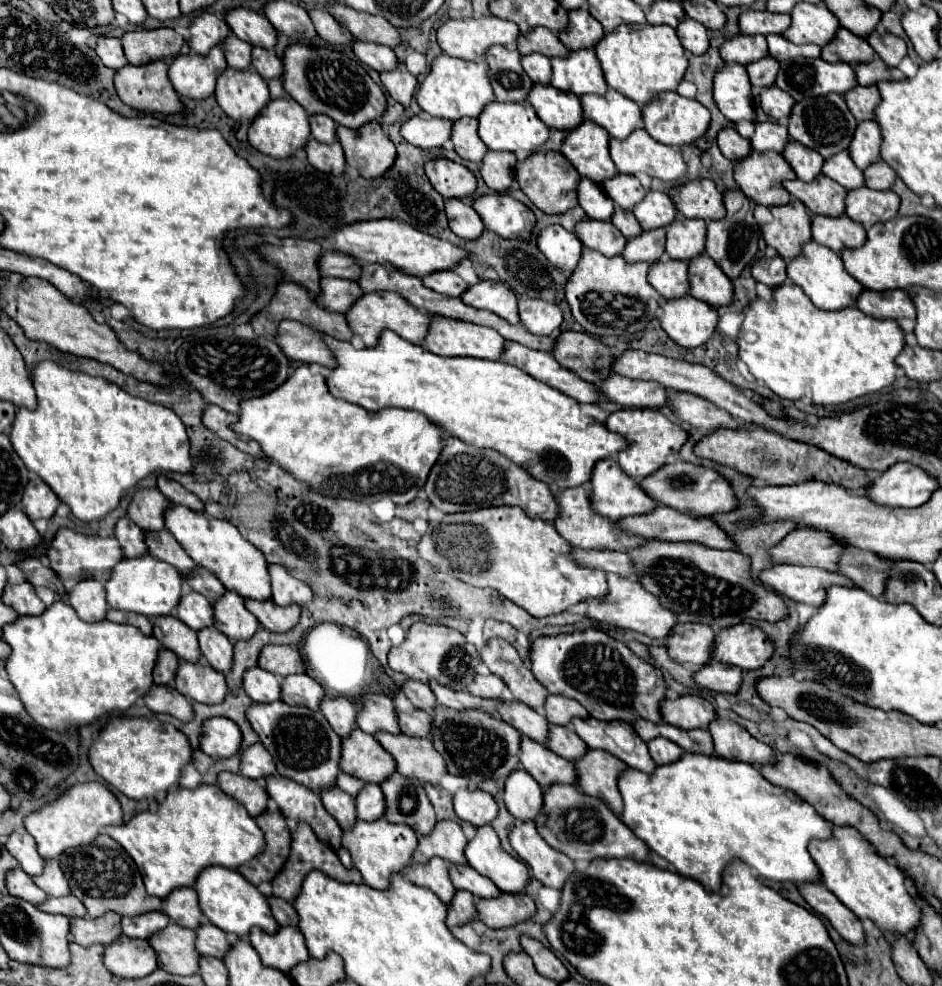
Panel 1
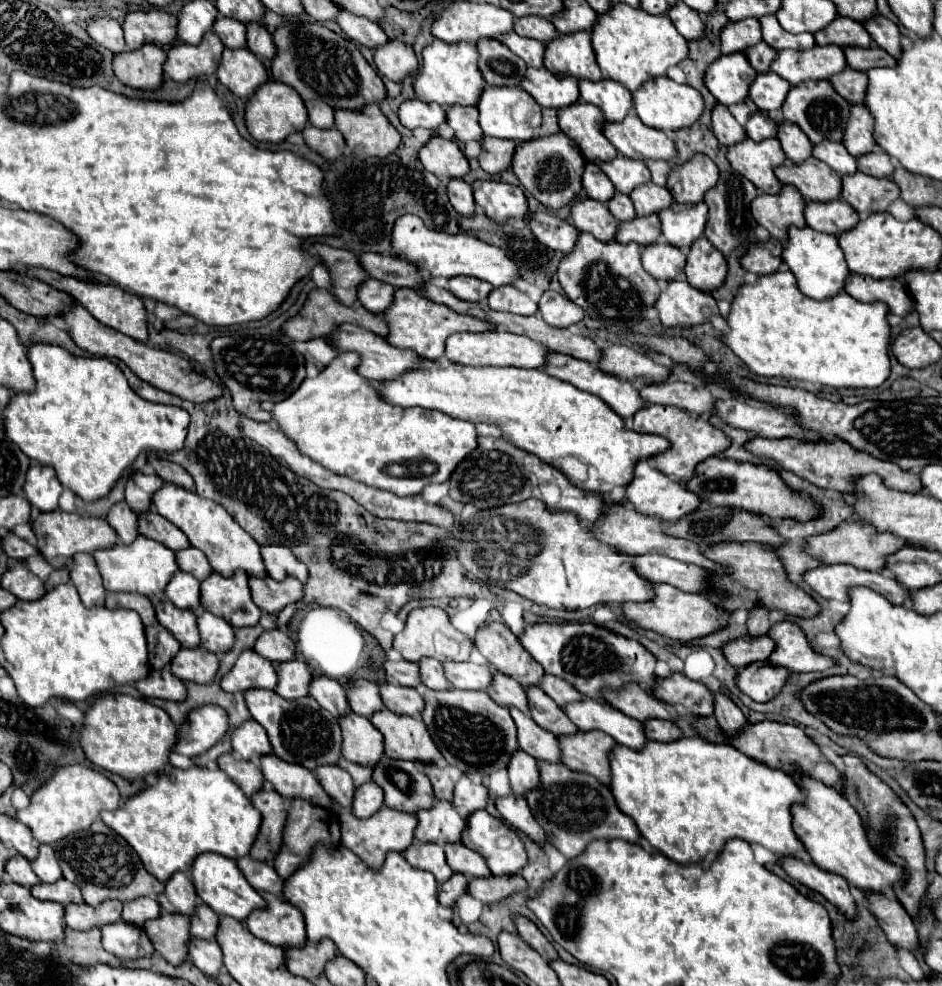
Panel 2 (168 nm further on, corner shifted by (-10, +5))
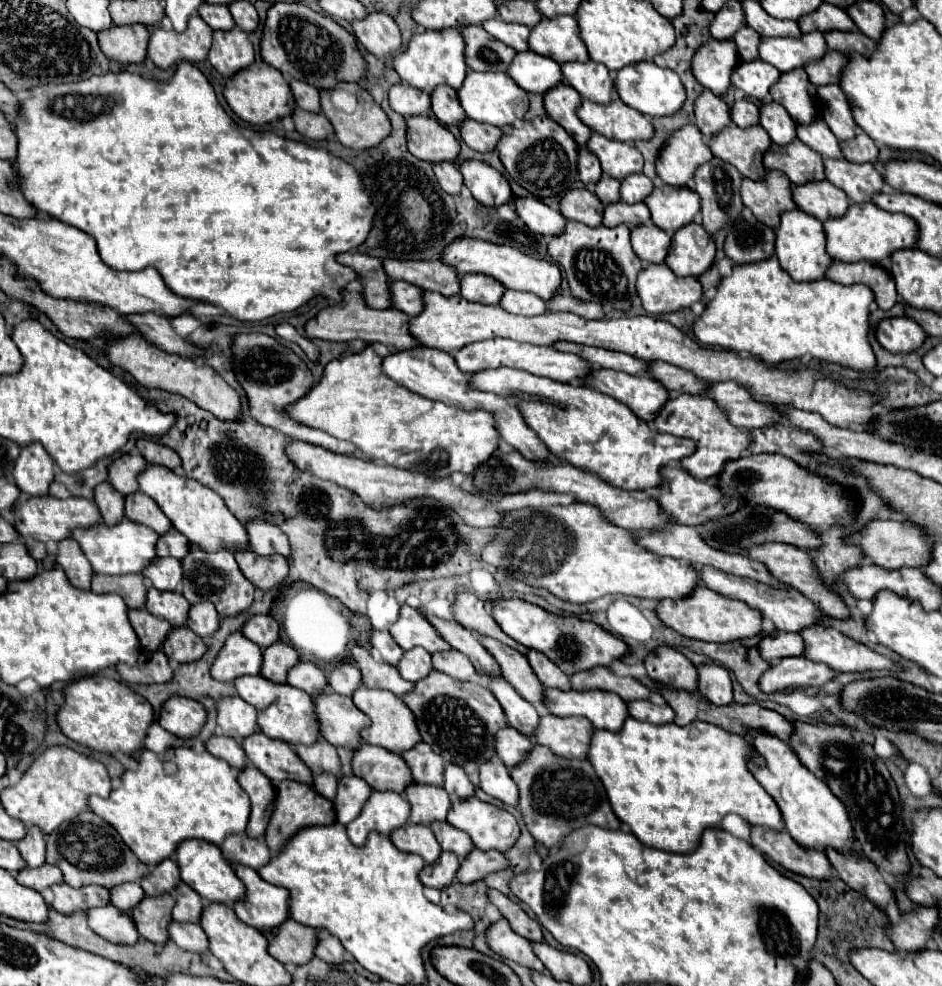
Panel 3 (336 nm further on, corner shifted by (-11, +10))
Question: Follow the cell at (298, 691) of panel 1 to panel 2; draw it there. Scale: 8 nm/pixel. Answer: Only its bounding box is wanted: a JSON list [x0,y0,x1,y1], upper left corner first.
[276,660,312,700]

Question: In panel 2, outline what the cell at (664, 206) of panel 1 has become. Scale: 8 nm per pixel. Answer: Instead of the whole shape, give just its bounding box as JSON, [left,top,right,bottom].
[630,184,674,216]

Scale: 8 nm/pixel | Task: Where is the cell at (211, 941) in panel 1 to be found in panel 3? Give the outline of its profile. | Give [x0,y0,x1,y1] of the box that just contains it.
[173,883,203,923]

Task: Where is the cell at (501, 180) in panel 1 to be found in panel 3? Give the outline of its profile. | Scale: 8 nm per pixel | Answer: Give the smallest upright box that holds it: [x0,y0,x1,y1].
[459,119,503,151]

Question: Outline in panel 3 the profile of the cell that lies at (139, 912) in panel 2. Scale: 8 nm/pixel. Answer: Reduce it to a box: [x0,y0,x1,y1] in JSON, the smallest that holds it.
[109,883,145,913]

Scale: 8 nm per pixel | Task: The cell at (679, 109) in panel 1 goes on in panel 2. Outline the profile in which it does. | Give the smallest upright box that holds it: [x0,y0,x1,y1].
[634,78,704,132]

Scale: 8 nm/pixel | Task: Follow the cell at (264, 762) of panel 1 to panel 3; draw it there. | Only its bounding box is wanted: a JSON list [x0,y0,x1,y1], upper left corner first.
[217,697,257,741]

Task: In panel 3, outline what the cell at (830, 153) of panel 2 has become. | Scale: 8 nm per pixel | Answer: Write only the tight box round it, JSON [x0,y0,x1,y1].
[797,119,843,159]

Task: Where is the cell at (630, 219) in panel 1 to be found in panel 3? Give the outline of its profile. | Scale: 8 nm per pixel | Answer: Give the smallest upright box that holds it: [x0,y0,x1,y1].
[595,175,619,203]

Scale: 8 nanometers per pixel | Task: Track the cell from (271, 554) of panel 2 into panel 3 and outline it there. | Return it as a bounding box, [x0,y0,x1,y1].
[245,521,291,557]

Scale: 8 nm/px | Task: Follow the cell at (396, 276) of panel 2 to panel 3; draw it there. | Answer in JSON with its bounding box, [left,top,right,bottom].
[383,259,459,295]

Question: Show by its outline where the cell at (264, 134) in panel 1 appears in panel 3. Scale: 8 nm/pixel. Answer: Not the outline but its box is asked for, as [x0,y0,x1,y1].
[223,63,295,125]

